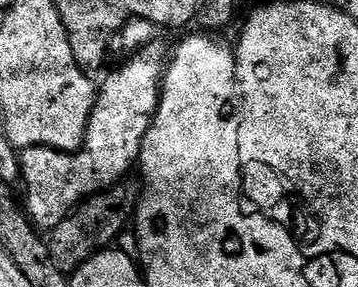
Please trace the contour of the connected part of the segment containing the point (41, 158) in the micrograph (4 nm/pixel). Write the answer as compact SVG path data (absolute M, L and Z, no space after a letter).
M155 41L133 52L129 58L119 71L112 72L97 88L86 140L79 151L71 153L51 147L28 147L21 152L20 181L26 186L24 210L30 222L43 232L49 233L58 227L82 200L125 180L130 166L139 162L142 142L162 97L168 47L166 51L161 41Z

